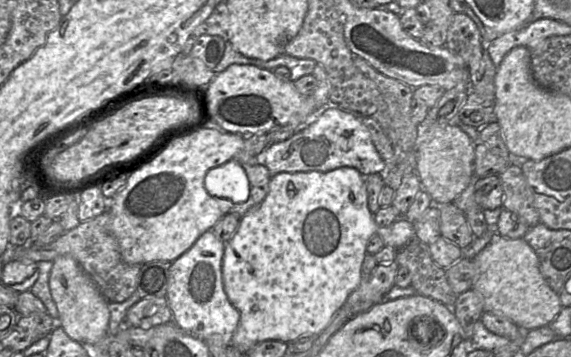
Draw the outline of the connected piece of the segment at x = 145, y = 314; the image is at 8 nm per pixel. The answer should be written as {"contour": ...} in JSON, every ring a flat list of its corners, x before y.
{"contour":[[165,297,142,298,126,313,124,325,149,329,172,322,172,313]]}

